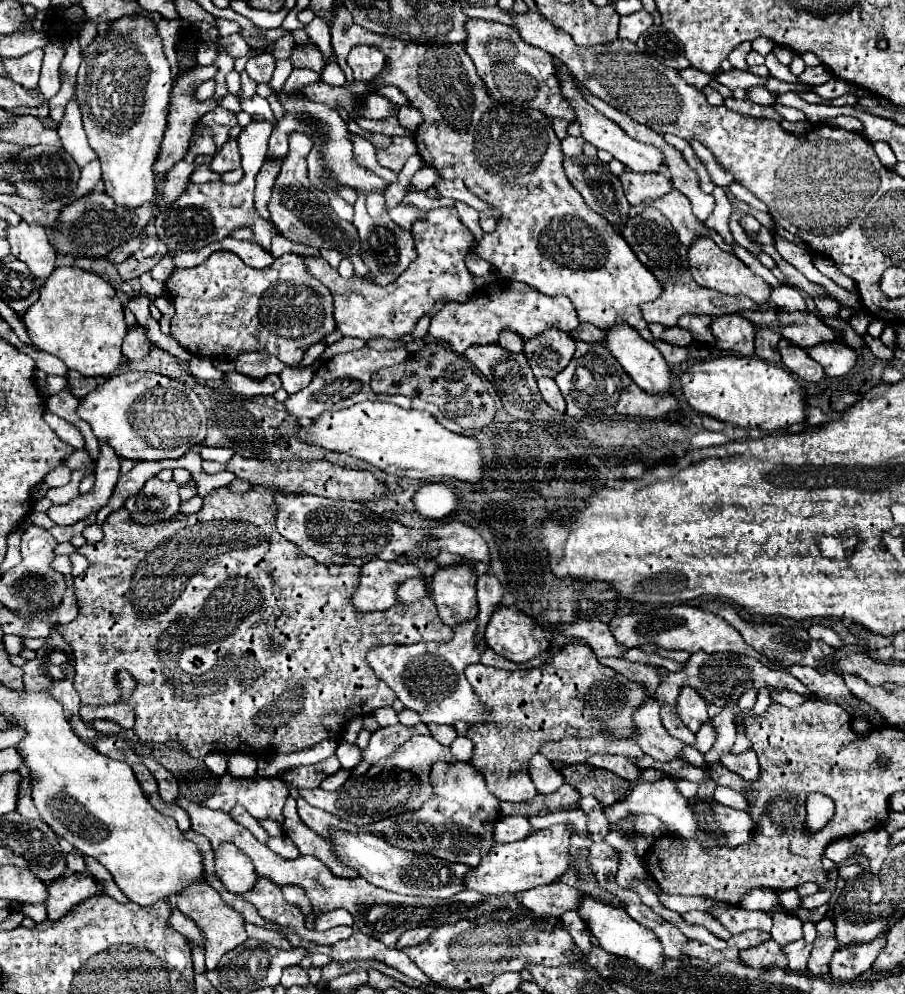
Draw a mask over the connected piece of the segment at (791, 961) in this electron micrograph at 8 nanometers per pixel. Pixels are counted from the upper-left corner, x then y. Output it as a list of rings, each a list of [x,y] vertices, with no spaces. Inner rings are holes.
[[[804,939],[794,941],[792,945],[786,945],[784,953],[788,955],[788,967],[796,973],[806,973],[806,963],[808,963],[810,951],[812,951],[812,945],[806,943]]]

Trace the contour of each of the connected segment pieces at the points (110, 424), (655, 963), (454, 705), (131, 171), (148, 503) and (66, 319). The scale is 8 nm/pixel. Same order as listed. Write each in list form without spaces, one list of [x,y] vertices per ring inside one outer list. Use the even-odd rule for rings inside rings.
[[[126,371],[106,379],[80,401],[78,413],[84,421],[90,423],[92,431],[100,441],[110,445],[118,457],[132,461],[158,461],[182,457],[190,447],[204,441],[208,425],[206,409],[192,389],[188,389],[184,383],[176,379],[144,371]]]
[[[582,895],[580,905],[578,905],[578,915],[588,925],[588,931],[596,937],[598,945],[604,951],[620,955],[620,957],[634,959],[644,969],[658,969],[660,967],[660,963],[664,959],[664,953],[662,953],[662,945],[660,945],[658,937],[650,929],[646,929],[644,925],[636,923],[622,909],[616,909],[616,907],[612,907],[608,903],[602,903],[600,899],[596,899],[592,895]]]
[[[468,621],[454,627],[454,639],[448,643],[376,647],[368,653],[368,663],[372,665],[374,673],[388,683],[388,687],[396,693],[396,697],[404,703],[404,707],[420,715],[422,723],[452,725],[458,719],[466,723],[484,721],[488,713],[484,713],[484,705],[476,699],[470,683],[464,677],[466,665],[478,663],[484,651],[482,647],[474,649],[474,631],[476,621]]]
[[[124,15],[120,19],[108,21],[108,25],[110,29],[106,33],[96,33],[92,43],[82,53],[76,97],[82,111],[82,121],[88,133],[90,147],[96,151],[102,163],[102,179],[106,193],[116,199],[116,205],[140,207],[156,195],[154,163],[158,159],[160,143],[164,139],[164,131],[168,125],[166,117],[174,77],[162,49],[162,37],[158,35],[156,23],[150,17]]]
[[[158,477],[146,481],[144,489],[126,501],[126,509],[138,525],[152,525],[168,521],[180,513],[178,485],[174,481],[164,483]]]
[[[58,267],[52,271],[52,275],[46,279],[46,283],[40,289],[40,297],[34,305],[26,309],[22,315],[22,321],[28,327],[30,341],[36,349],[52,353],[64,361],[68,369],[80,371],[84,377],[108,377],[122,361],[122,339],[128,331],[124,323],[124,309],[122,303],[116,297],[116,291],[112,285],[108,285],[102,277],[82,271],[78,267]]]

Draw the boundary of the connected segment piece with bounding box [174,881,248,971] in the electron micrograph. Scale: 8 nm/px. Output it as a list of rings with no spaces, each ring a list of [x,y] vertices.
[[[196,881],[196,885],[192,885],[192,889],[184,889],[184,893],[178,893],[176,899],[174,899],[176,907],[190,919],[196,921],[196,925],[200,927],[202,935],[206,937],[206,969],[212,971],[216,969],[220,957],[228,951],[232,951],[234,947],[242,945],[248,935],[246,935],[246,929],[244,929],[244,919],[238,911],[230,909],[228,905],[224,905],[224,901],[220,899],[218,891],[212,889],[206,881]]]

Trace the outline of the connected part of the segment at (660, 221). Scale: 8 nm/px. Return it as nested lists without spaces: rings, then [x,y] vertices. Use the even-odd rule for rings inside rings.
[[[654,207],[644,209],[640,215],[632,217],[626,221],[624,227],[620,227],[620,235],[628,241],[628,245],[632,247],[632,251],[636,253],[636,257],[656,275],[656,279],[664,285],[662,295],[652,301],[652,303],[644,303],[642,311],[644,311],[644,319],[648,319],[648,323],[660,323],[660,325],[676,325],[678,317],[684,313],[696,313],[696,315],[726,315],[726,313],[742,313],[748,309],[762,309],[760,305],[756,305],[752,299],[748,297],[726,297],[722,293],[704,289],[700,285],[696,285],[688,273],[688,249],[684,245],[680,245],[670,221]]]

